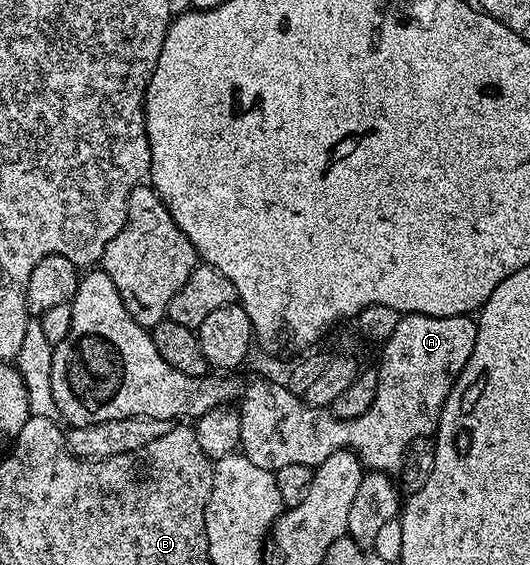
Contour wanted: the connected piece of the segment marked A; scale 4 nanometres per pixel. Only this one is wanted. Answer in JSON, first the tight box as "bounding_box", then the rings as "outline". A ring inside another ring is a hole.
{"bounding_box":[238,315,477,473],"outline":[[[404,315],[400,318],[398,329],[394,329],[394,333],[390,333],[390,337],[382,343],[384,352],[380,355],[380,368],[376,371],[376,396],[365,409],[364,415],[357,419],[335,419],[331,410],[310,406],[288,386],[274,384],[266,378],[253,377],[248,388],[241,393],[238,404],[242,454],[254,461],[258,469],[274,473],[282,469],[282,465],[306,465],[315,469],[322,461],[326,461],[326,457],[330,457],[330,453],[347,449],[355,451],[365,468],[395,473],[403,465],[412,443],[418,442],[423,435],[435,436],[446,397],[462,373],[466,361],[470,361],[476,340],[476,325],[477,320],[472,315]]]}

